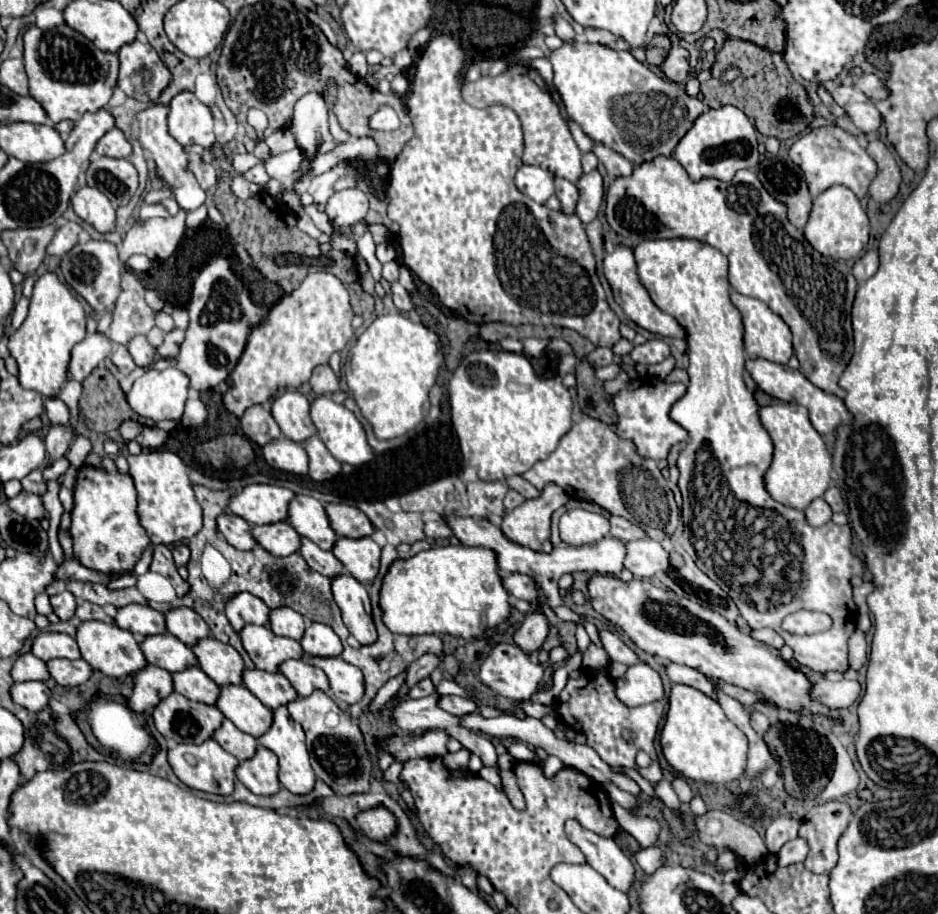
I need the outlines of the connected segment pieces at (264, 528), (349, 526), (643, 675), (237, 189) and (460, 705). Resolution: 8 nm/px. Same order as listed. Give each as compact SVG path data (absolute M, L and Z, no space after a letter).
M288 522L250 526L254 540L274 556L288 556L298 552L300 536Z
M342 502L326 504L326 514L330 520L330 528L336 532L336 536L362 538L372 534L370 520L356 506L348 506Z
M648 664L628 666L626 674L616 680L616 694L628 708L644 706L664 698L664 686L656 670Z
M239 175L233 179L231 189L238 198L248 197L245 196L248 193L253 193L252 197L255 197L259 196L262 192L262 187L260 189L260 186L247 181L242 175Z
M438 696L438 704L442 710L446 710L454 716L464 716L478 708L474 700L466 700L466 698L458 698L458 696Z

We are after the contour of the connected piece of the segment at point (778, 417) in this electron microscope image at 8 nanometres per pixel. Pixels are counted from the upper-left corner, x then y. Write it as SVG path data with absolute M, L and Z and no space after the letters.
M770 404L760 408L760 422L774 442L774 460L766 472L766 490L784 506L804 510L814 498L820 498L830 484L832 456L814 430L808 410L796 404Z

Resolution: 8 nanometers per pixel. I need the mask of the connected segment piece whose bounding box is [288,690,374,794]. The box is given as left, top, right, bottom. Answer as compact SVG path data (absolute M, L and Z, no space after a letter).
M312 692L312 696L296 698L288 704L292 720L296 720L306 732L306 746L310 754L310 764L318 778L322 778L336 794L368 792L368 778L374 762L366 750L360 728L350 720L350 716L338 708L338 704L326 692Z

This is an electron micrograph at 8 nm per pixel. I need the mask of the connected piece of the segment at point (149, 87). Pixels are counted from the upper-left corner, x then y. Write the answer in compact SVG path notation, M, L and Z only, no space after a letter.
M134 40L132 44L124 44L118 50L118 60L118 86L126 92L126 96L144 102L158 100L160 92L170 82L170 72L166 70L158 54L146 42Z

